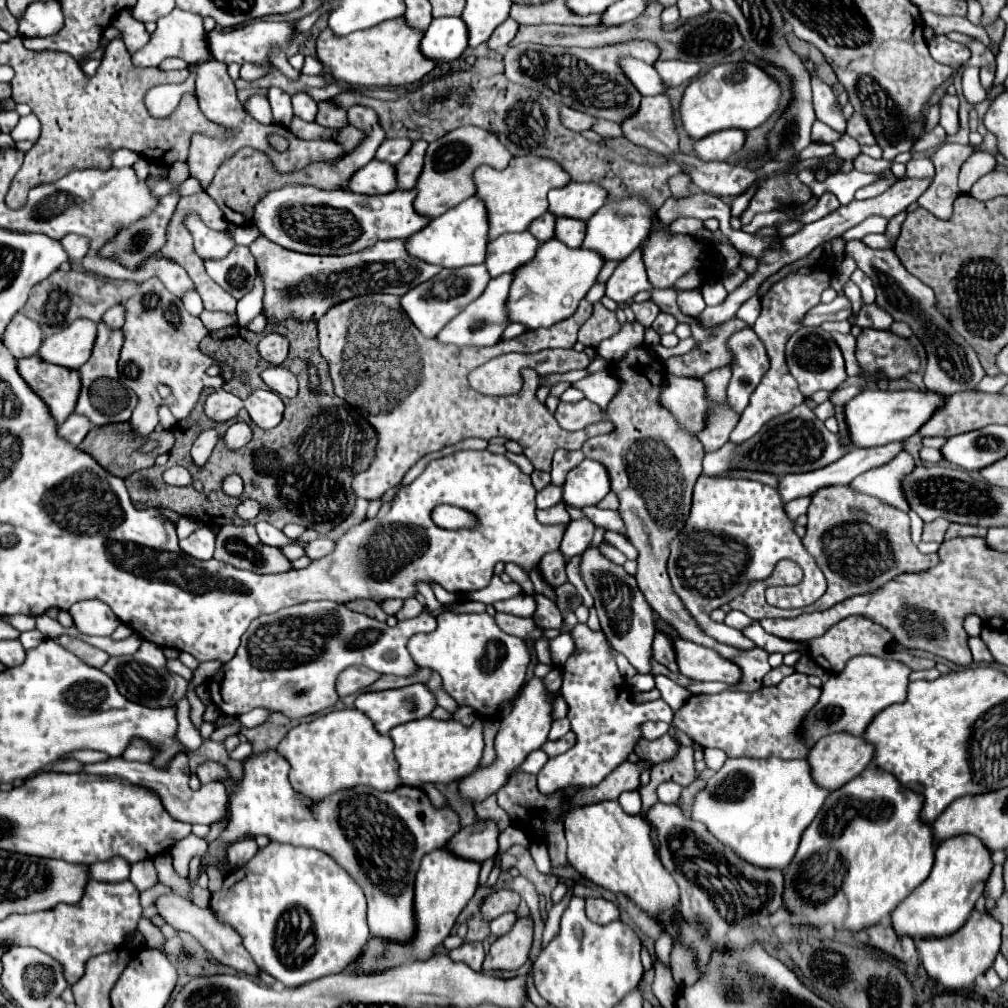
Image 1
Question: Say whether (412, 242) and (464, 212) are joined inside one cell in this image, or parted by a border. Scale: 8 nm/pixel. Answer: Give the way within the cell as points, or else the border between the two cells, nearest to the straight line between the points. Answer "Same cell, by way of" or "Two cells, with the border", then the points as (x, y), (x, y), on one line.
Same cell, by way of (426, 245), (443, 225)

